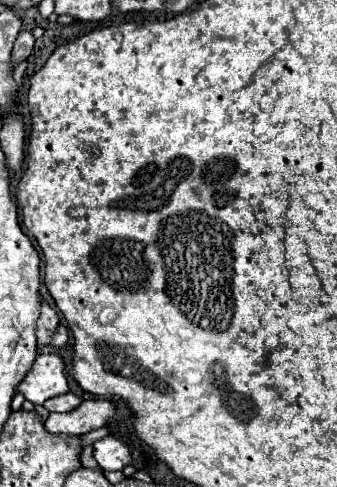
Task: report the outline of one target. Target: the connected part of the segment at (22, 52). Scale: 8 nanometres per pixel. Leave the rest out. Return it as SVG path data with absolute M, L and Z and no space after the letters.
M22 30L20 36L16 38L16 44L14 44L14 50L12 50L12 70L30 56L32 46L34 46L32 32L30 30Z

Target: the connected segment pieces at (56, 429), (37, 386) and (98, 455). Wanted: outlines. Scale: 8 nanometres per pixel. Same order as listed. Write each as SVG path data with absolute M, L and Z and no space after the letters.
M86 400L74 412L50 414L46 420L46 430L54 434L88 434L116 416L118 408L112 400Z
M42 352L16 390L24 394L26 400L30 400L32 404L44 404L48 398L66 394L68 380L64 368L64 360L58 354Z
M106 436L94 442L94 458L104 470L122 470L132 464L132 450L116 436Z

